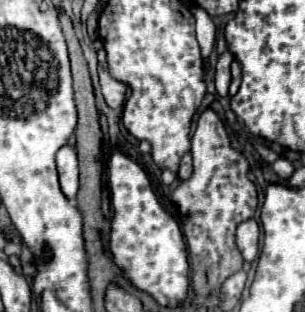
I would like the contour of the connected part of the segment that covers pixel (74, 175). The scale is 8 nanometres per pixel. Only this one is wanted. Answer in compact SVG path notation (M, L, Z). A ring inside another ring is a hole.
M69 145L61 147L57 153L57 171L61 191L67 199L75 199L79 187L79 169L77 169L77 151Z

